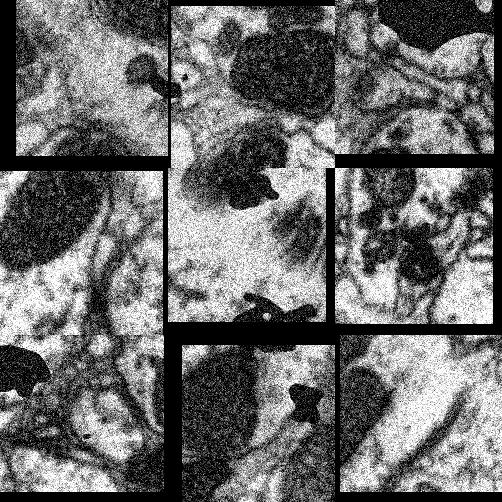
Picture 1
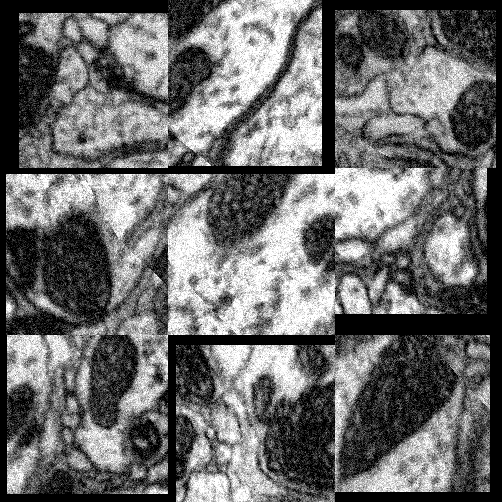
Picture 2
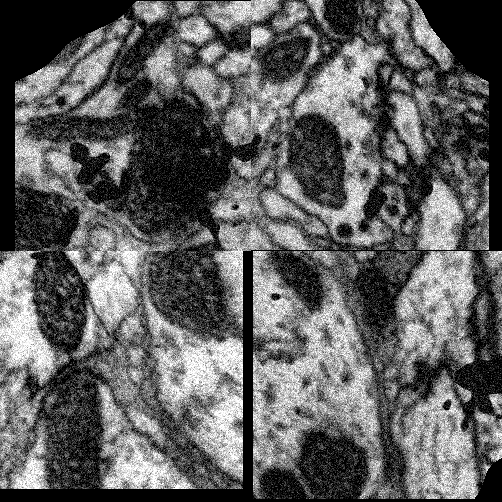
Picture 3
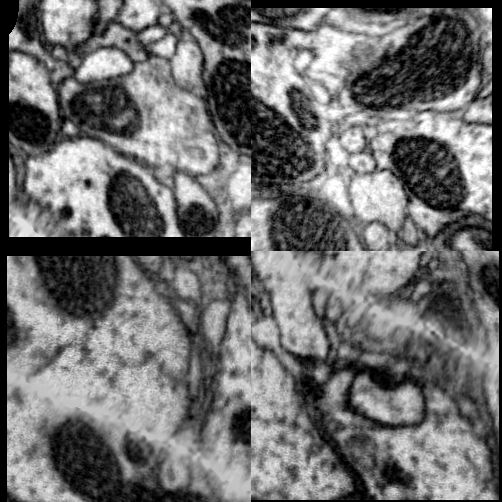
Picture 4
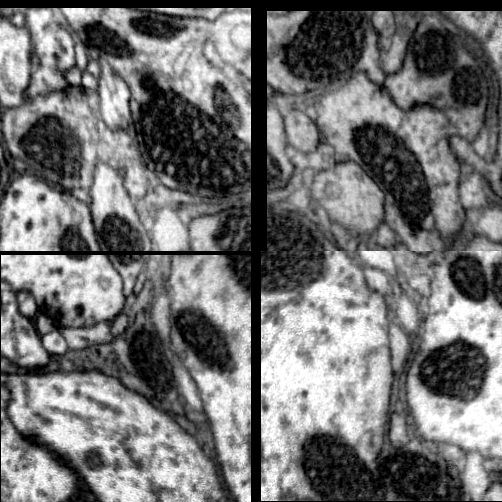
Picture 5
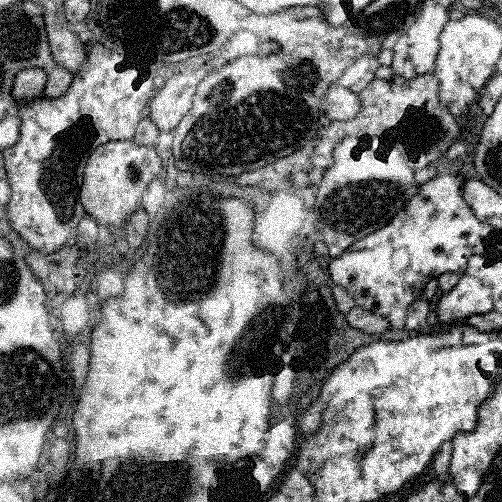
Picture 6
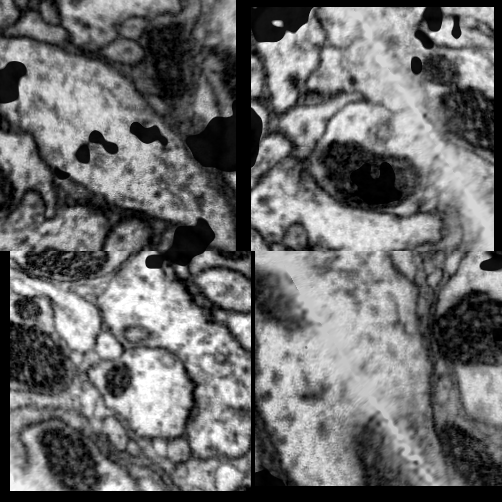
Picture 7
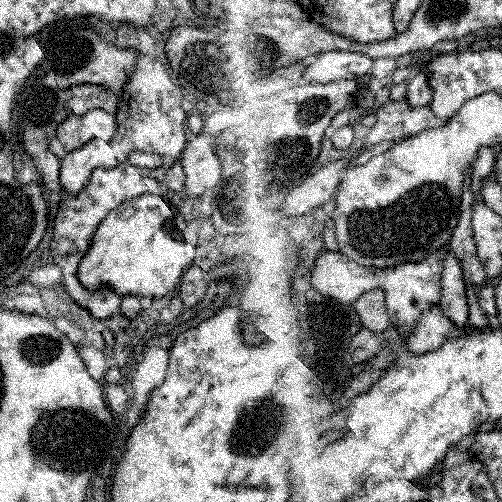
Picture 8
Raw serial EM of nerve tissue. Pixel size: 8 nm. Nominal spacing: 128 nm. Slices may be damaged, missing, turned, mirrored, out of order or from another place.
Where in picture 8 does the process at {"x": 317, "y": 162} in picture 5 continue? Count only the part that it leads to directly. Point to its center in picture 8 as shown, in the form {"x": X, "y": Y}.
{"x": 176, "y": 178}

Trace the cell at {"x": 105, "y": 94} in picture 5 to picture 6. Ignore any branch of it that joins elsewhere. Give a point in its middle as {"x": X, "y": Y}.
{"x": 343, "y": 103}

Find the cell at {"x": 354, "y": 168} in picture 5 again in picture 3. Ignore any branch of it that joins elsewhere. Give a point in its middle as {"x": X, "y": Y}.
{"x": 113, "y": 294}

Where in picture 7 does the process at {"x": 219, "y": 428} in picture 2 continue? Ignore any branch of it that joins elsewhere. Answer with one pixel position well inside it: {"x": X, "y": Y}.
{"x": 76, "y": 320}

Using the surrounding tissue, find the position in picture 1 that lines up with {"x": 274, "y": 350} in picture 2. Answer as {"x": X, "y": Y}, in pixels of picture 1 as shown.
{"x": 237, "y": 15}

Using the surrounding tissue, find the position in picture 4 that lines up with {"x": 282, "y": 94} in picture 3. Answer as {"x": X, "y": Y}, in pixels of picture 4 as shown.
{"x": 122, "y": 132}

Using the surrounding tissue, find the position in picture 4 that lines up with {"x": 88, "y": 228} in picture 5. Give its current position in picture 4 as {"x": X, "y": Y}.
{"x": 152, "y": 200}

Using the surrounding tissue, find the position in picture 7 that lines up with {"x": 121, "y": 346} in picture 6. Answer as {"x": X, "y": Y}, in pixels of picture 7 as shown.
{"x": 389, "y": 285}

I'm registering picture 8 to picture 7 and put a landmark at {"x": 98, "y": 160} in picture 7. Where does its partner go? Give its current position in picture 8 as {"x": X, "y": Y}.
{"x": 407, "y": 449}

